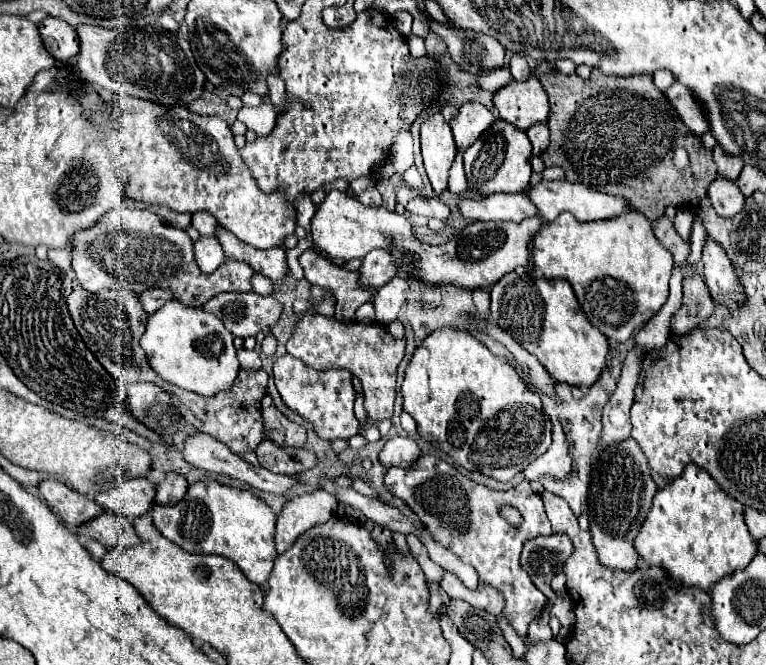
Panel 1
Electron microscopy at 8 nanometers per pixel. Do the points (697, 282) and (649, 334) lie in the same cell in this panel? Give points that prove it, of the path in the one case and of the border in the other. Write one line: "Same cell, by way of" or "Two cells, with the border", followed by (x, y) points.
Two cells, with the border (671, 334), (671, 320), (674, 317), (674, 315), (677, 314), (677, 312), (680, 310), (680, 307), (683, 303), (683, 278)

